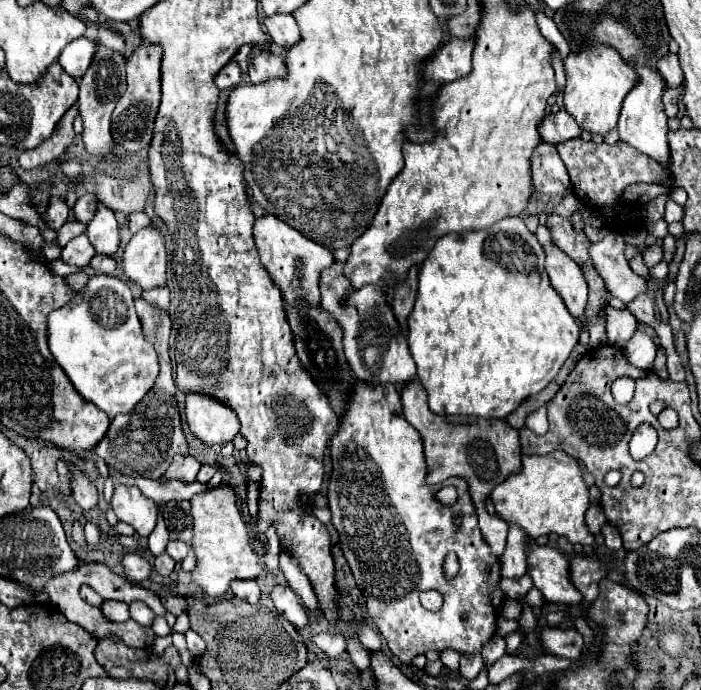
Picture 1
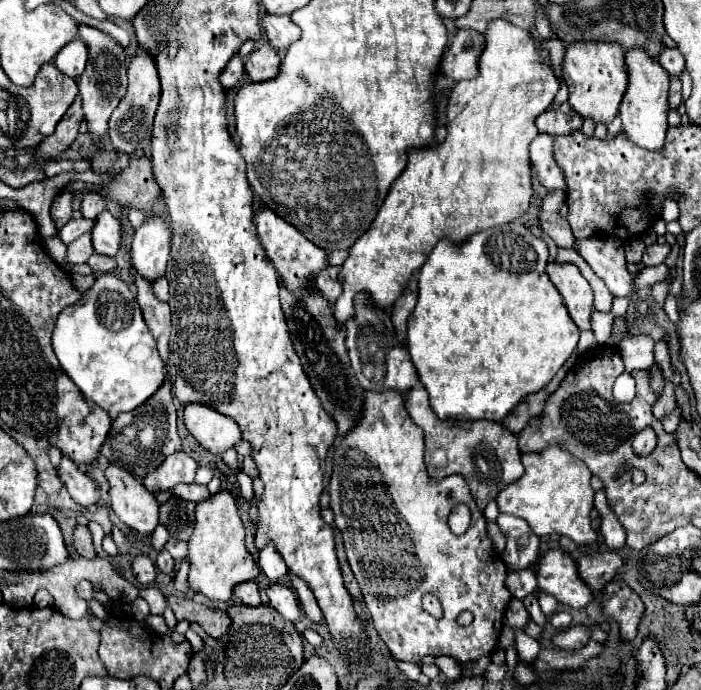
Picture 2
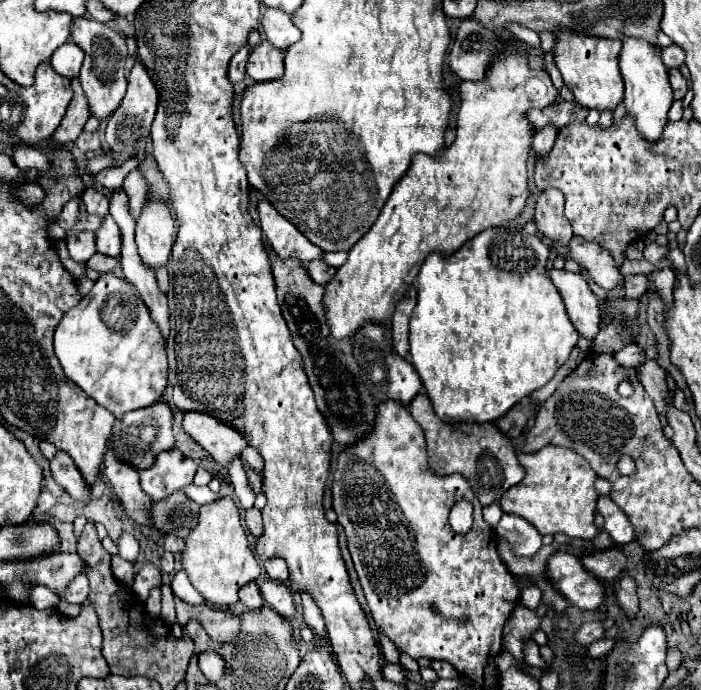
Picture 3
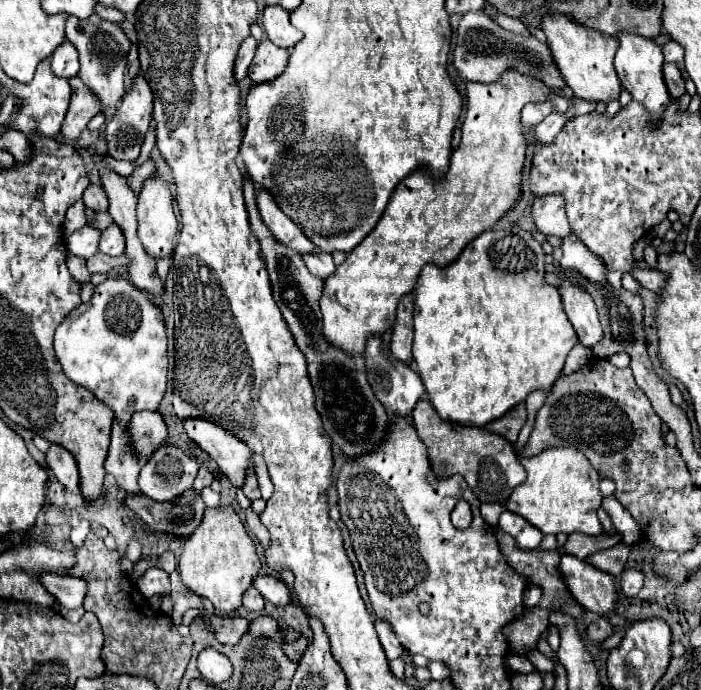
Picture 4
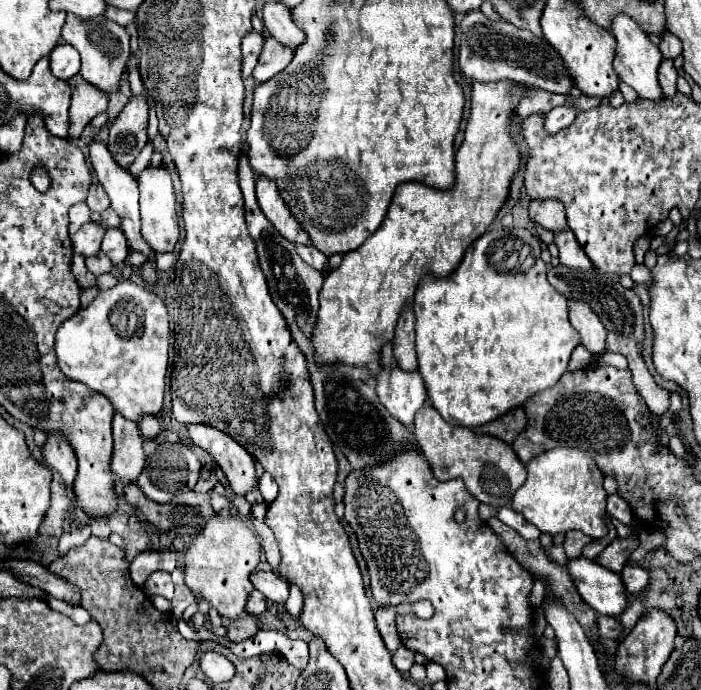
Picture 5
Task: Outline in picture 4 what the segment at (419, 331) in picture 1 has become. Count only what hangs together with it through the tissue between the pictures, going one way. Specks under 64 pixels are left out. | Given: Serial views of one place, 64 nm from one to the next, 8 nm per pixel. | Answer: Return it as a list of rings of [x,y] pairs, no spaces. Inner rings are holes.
[[[512,226],[512,228],[504,228],[504,230],[486,230],[484,234],[480,234],[476,240],[472,240],[464,248],[462,256],[458,256],[456,262],[452,262],[446,268],[428,264],[418,278],[414,298],[416,298],[414,300],[414,348],[412,348],[414,366],[416,366],[418,374],[422,376],[428,400],[432,402],[432,406],[436,408],[440,418],[448,420],[448,422],[456,422],[456,424],[464,424],[464,426],[486,426],[488,422],[504,416],[516,404],[524,402],[530,392],[550,390],[554,386],[554,382],[558,380],[558,376],[562,374],[568,352],[572,350],[574,344],[578,344],[576,332],[564,312],[562,296],[560,296],[558,288],[550,286],[544,280],[544,250],[532,238],[532,234],[528,230],[522,230],[520,226]]]

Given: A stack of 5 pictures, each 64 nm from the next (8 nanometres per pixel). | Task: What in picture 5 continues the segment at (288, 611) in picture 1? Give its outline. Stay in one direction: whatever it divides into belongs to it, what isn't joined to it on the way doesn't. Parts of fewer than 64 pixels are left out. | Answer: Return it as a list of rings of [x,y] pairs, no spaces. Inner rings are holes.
[[[256,570],[256,572],[250,574],[250,582],[254,584],[256,590],[260,590],[268,600],[272,600],[276,604],[284,604],[288,600],[290,584],[278,572],[272,572],[272,570],[268,570],[268,572]]]

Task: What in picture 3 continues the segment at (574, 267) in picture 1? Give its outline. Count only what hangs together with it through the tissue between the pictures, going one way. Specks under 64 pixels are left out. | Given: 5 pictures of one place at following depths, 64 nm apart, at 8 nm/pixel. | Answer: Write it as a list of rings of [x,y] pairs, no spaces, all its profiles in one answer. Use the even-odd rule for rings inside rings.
[[[552,270],[550,278],[558,288],[564,300],[568,318],[578,330],[578,334],[586,340],[594,340],[600,332],[600,310],[598,310],[598,298],[594,296],[594,292],[588,288],[588,284],[580,274]]]

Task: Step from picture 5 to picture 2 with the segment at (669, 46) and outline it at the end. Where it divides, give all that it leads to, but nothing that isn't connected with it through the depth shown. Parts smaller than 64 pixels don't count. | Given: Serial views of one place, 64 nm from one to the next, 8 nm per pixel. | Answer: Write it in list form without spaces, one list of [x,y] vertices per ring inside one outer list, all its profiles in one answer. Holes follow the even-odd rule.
[[[664,48],[662,54],[658,56],[658,62],[666,68],[670,76],[680,76],[684,70],[684,56],[680,54],[678,48]]]

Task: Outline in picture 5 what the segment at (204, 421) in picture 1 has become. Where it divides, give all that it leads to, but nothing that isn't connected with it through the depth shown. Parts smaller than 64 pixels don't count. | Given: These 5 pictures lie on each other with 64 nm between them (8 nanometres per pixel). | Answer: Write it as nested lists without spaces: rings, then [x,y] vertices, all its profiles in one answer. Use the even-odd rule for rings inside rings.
[[[190,424],[188,432],[192,442],[202,450],[206,450],[220,464],[220,468],[228,478],[230,488],[236,494],[246,496],[248,492],[258,488],[254,458],[240,444],[236,444],[236,440],[204,424]]]

